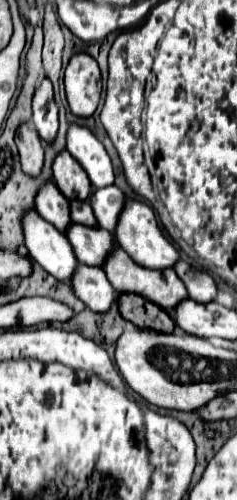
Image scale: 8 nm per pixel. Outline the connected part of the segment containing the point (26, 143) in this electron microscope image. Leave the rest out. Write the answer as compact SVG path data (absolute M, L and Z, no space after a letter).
M31 126L21 128L21 132L17 134L17 148L19 148L23 172L31 178L39 176L43 168L43 144L37 132L31 130Z

